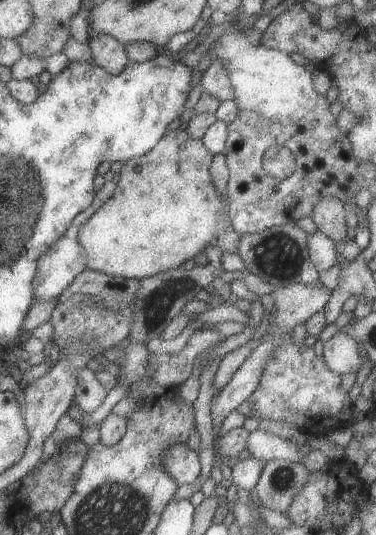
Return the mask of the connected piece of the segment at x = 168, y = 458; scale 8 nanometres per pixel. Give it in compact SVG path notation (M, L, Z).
M185 442L168 445L161 456L161 465L178 486L194 482L201 471L197 452Z

